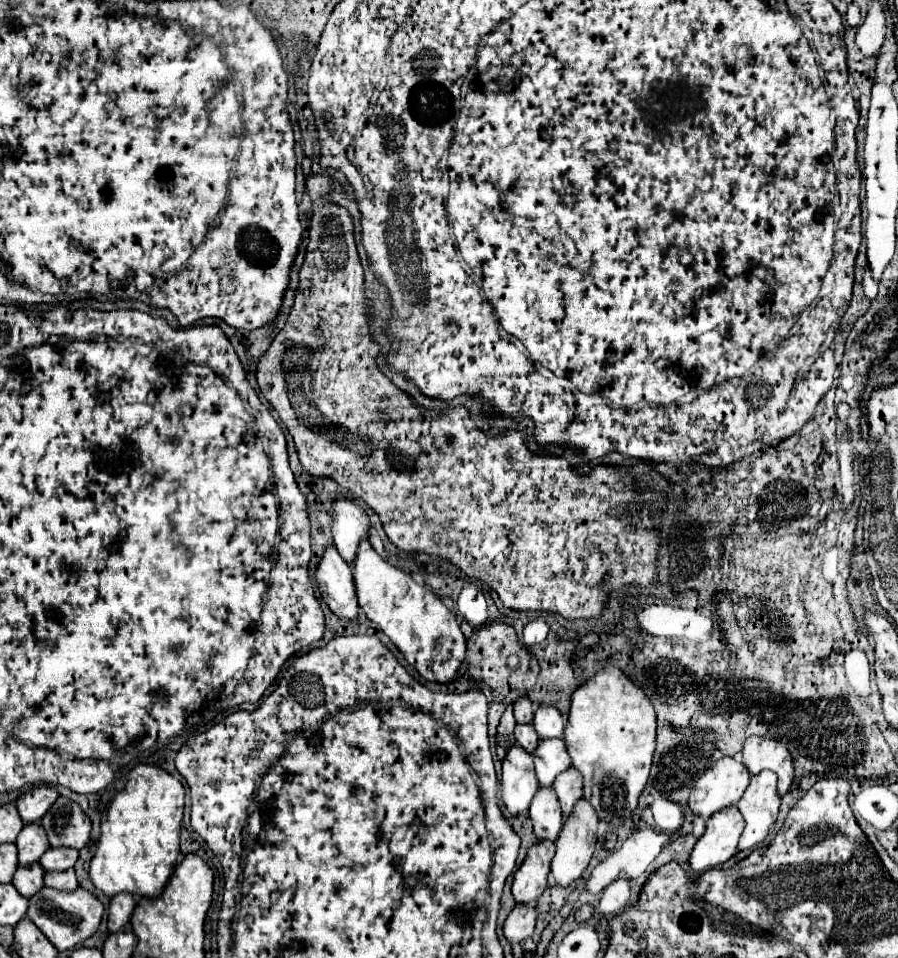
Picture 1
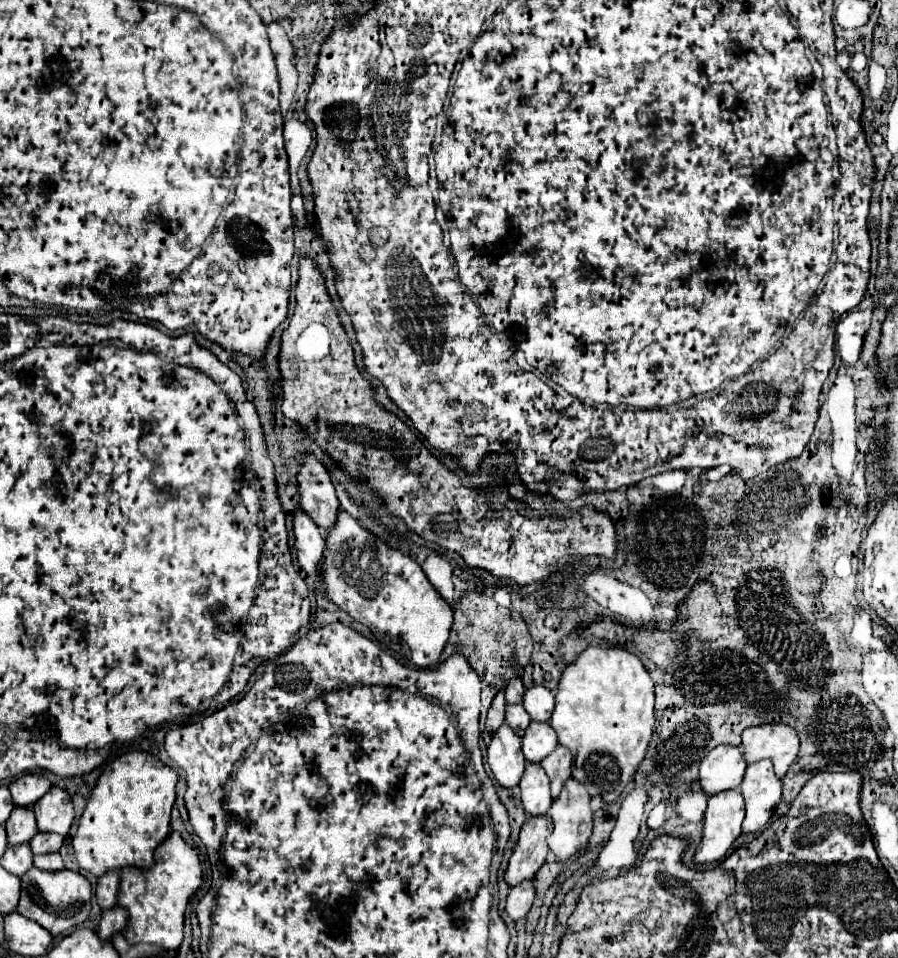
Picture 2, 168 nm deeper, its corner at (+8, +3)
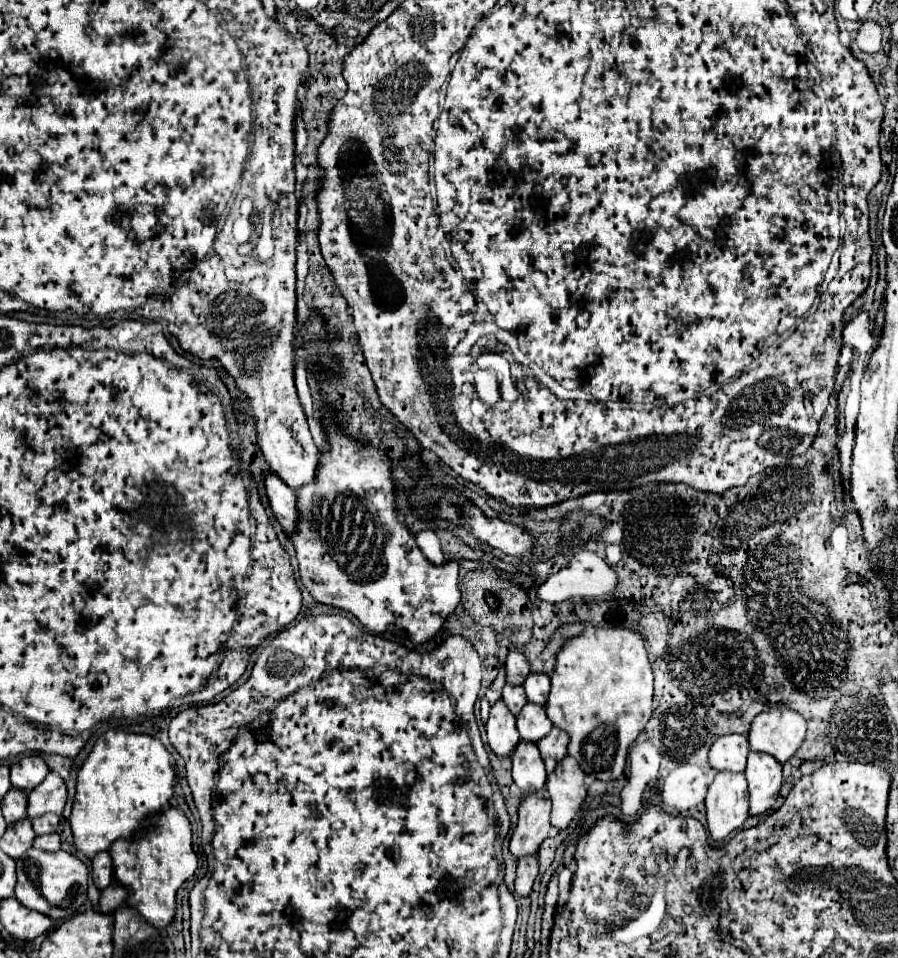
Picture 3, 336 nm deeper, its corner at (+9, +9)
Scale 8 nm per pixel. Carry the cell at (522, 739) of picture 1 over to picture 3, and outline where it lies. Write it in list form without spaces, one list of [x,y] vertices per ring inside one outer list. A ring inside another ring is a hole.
[[[510,684],[504,686],[502,700],[504,700],[506,706],[510,708],[510,712],[516,714],[516,716],[520,714],[522,706],[528,702],[528,700],[526,700],[526,694],[524,694],[524,688],[522,688],[522,686],[510,686]]]

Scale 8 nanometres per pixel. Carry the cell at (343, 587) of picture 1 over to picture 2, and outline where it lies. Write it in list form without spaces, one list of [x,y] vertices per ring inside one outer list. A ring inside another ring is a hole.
[[[301,508],[293,512],[293,536],[299,566],[315,584],[319,584],[319,568],[315,568],[315,564],[319,564],[319,556],[323,554],[323,534]]]

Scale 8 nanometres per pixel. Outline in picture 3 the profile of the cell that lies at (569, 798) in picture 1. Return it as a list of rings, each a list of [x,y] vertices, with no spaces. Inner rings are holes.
[[[552,728],[552,732],[542,740],[538,740],[536,746],[544,758],[546,770],[554,772],[558,762],[568,754],[568,734],[560,728]]]

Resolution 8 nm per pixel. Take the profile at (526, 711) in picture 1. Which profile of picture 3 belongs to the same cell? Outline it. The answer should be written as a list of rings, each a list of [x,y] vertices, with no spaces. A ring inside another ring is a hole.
[[[510,652],[508,660],[506,660],[506,682],[512,686],[520,686],[524,684],[526,676],[530,674],[530,666],[524,658],[522,652]]]

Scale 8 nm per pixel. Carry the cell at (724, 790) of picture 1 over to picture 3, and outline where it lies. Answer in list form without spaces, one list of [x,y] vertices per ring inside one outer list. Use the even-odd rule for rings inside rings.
[[[728,734],[720,736],[710,752],[708,752],[708,762],[714,770],[718,772],[744,772],[746,768],[746,756],[748,756],[748,738],[744,734]]]

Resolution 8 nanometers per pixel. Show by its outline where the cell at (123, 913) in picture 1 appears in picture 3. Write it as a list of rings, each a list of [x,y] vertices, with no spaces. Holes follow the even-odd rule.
[[[100,852],[94,856],[92,860],[92,880],[96,884],[98,890],[104,890],[106,886],[110,886],[114,876],[114,868],[112,868],[112,858],[108,852]]]

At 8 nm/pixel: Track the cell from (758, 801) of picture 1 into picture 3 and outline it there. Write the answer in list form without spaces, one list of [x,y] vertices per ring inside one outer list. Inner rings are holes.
[[[750,752],[744,774],[750,792],[750,816],[762,816],[778,798],[782,786],[782,764],[770,754]]]

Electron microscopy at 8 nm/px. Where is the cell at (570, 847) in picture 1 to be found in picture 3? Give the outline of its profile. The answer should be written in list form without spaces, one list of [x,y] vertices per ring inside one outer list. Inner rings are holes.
[[[566,756],[552,774],[548,774],[546,790],[552,800],[552,826],[562,832],[582,810],[586,800],[584,772],[578,762]]]

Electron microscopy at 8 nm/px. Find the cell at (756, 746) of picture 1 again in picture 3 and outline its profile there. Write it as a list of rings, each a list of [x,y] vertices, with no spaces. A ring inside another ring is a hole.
[[[788,708],[762,712],[754,718],[748,734],[750,750],[766,752],[780,764],[790,760],[806,736],[806,720]]]

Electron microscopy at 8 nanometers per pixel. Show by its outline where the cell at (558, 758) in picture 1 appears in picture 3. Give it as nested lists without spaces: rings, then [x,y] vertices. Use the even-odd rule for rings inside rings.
[[[528,702],[520,716],[516,716],[516,726],[520,732],[520,738],[526,742],[538,742],[552,730],[552,722],[546,716],[544,706]]]

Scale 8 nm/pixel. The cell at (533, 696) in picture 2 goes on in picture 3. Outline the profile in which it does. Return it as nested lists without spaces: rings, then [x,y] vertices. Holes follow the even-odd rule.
[[[536,672],[528,674],[528,678],[524,682],[524,690],[526,690],[528,702],[544,706],[548,692],[550,692],[550,678],[546,674],[536,674]]]

